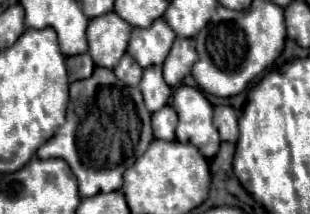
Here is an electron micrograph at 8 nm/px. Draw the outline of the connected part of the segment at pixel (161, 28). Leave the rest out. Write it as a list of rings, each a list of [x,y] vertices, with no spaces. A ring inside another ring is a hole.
[[[156,19],[148,29],[134,29],[128,45],[128,53],[140,63],[140,67],[162,65],[176,39],[176,33],[164,19]]]

